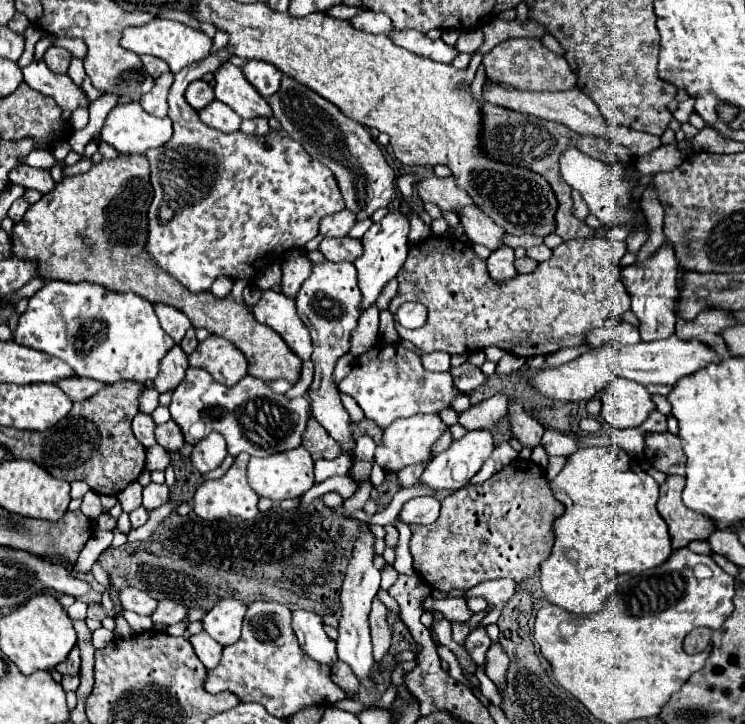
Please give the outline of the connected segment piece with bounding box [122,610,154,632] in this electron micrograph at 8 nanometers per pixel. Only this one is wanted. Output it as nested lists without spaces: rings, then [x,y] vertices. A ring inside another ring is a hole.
[[[124,610],[122,616],[130,622],[130,626],[132,626],[134,632],[144,632],[144,630],[152,630],[154,628],[154,622],[148,616],[140,616],[140,614],[128,612],[128,610]]]

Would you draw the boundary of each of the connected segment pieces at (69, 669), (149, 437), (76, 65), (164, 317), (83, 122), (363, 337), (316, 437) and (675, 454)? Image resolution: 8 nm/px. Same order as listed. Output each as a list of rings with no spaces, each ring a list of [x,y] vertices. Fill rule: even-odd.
[[[74,646],[70,656],[58,666],[58,670],[62,674],[78,674],[78,670],[80,670],[80,650],[78,650],[78,646]]]
[[[138,412],[134,416],[134,422],[132,422],[132,430],[134,430],[134,436],[142,442],[142,446],[150,448],[156,444],[156,436],[154,436],[154,420],[150,414],[144,414],[144,412]]]
[[[72,57],[67,74],[72,78],[72,80],[74,80],[74,83],[77,86],[81,86],[83,79],[86,76],[83,61],[76,57]]]
[[[154,304],[154,312],[160,320],[160,326],[166,330],[166,334],[170,338],[174,338],[174,342],[178,344],[186,330],[192,326],[192,322],[188,320],[188,316],[184,312],[180,312],[178,308],[174,306],[166,306],[166,304]]]
[[[80,107],[73,112],[70,117],[70,122],[74,129],[83,129],[89,122],[89,112],[87,108]]]
[[[372,304],[362,312],[362,318],[358,320],[358,330],[354,332],[352,346],[350,346],[350,352],[354,356],[366,352],[378,340],[378,314],[380,310],[376,304]]]
[[[310,416],[308,426],[302,434],[302,446],[312,454],[314,460],[334,460],[342,454],[342,448],[338,444],[338,440],[330,438],[330,434],[326,430],[322,430],[322,426],[316,422],[316,418]]]
[[[650,432],[644,434],[644,442],[646,442],[644,454],[654,468],[658,468],[664,474],[684,474],[686,456],[682,450],[682,442],[676,434]]]

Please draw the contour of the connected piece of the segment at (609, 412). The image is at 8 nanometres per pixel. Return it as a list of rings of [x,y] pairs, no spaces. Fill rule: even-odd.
[[[616,378],[602,394],[602,418],[612,428],[640,426],[648,414],[656,408],[648,390],[632,380]]]

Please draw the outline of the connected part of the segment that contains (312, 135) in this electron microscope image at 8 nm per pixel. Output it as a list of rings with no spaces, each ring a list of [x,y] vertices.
[[[288,76],[282,78],[278,92],[268,98],[268,104],[272,106],[274,118],[282,124],[288,136],[298,140],[306,152],[312,154],[312,158],[320,160],[334,172],[346,200],[346,208],[356,212],[358,220],[370,218],[374,210],[388,206],[396,198],[396,174],[384,160],[382,150],[372,140],[368,130],[342,114],[338,106]]]

